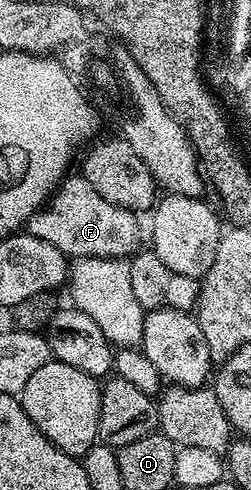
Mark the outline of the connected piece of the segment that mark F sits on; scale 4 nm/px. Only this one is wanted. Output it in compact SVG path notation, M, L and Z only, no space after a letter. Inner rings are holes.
M80 175L66 176L57 187L57 192L41 206L37 212L32 213L27 222L27 232L35 235L35 239L43 239L51 243L51 247L59 247L59 251L66 257L123 257L132 258L133 254L142 248L141 225L138 214L127 211L115 203L107 203L91 183Z

